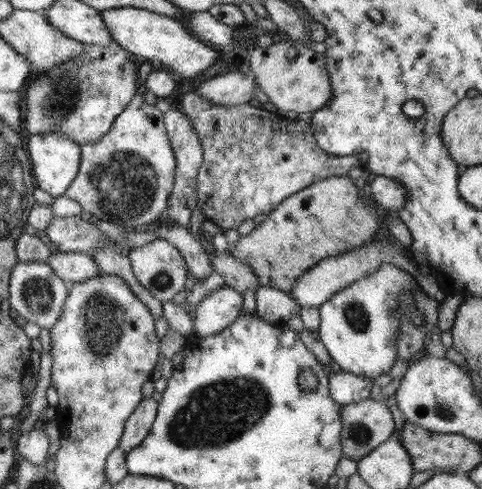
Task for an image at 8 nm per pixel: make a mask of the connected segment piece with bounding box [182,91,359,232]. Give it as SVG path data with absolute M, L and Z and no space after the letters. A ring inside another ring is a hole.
M193 91L184 94L182 98L182 112L186 114L188 119L190 119L190 123L194 125L194 129L196 129L196 133L198 133L198 137L200 137L202 149L204 149L204 162L202 162L198 176L196 176L196 189L198 189L198 206L196 206L196 208L201 210L206 220L214 222L214 224L217 224L217 226L224 232L231 228L236 230L238 226L240 226L244 220L248 220L248 218L253 219L255 216L258 216L258 214L272 212L272 210L276 208L276 205L280 204L280 202L288 198L288 196L318 182L319 180L324 180L330 177L347 176L352 168L359 166L357 155L336 156L335 154L324 152L324 149L320 148L318 143L316 143L310 123L295 118L292 115L277 112L268 106L254 107L251 106L249 102L230 106L214 105L214 103L206 101L202 95L198 95L196 91Z

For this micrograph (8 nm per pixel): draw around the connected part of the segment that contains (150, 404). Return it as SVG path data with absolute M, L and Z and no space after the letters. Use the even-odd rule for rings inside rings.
M144 398L134 412L130 414L125 422L123 434L118 446L124 452L130 452L136 448L145 436L150 432L153 422L157 416L157 407L159 406L153 398Z

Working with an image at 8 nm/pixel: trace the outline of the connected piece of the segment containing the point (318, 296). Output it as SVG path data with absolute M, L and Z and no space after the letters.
M386 237L386 240L378 240L377 242L366 243L344 252L338 256L328 256L323 258L319 264L307 270L307 272L296 282L290 294L301 307L320 307L324 302L331 300L336 292L343 290L353 283L358 283L360 280L367 278L371 273L377 272L381 265L389 265L405 272L408 272L419 284L419 288L423 293L429 296L436 302L442 303L444 295L447 292L440 288L438 283L430 276L422 276L412 265L409 259L408 248L395 242L393 239Z

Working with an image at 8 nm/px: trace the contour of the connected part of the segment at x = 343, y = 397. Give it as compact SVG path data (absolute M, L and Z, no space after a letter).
M350 371L328 374L330 395L337 404L342 406L371 399L370 390L372 390L373 384L372 379L361 377Z

